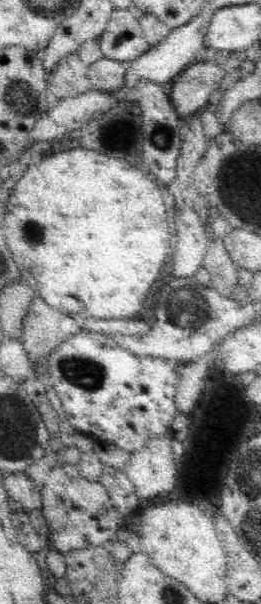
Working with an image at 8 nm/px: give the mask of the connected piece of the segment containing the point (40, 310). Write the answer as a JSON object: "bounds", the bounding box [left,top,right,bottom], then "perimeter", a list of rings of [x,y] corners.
{"bounds":[20,295,80,367],"perimeter":[[[35,295],[23,320],[20,341],[33,367],[46,360],[52,350],[80,331],[76,316],[62,314]]]}

